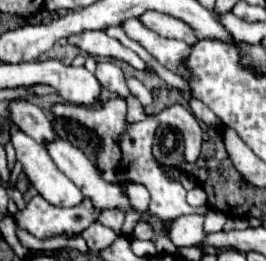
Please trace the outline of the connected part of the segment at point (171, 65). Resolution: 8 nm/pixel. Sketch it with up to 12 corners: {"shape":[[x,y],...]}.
{"shape":[[137,18],[123,24],[165,68],[191,78],[187,54],[191,46],[181,40],[161,38]]}

